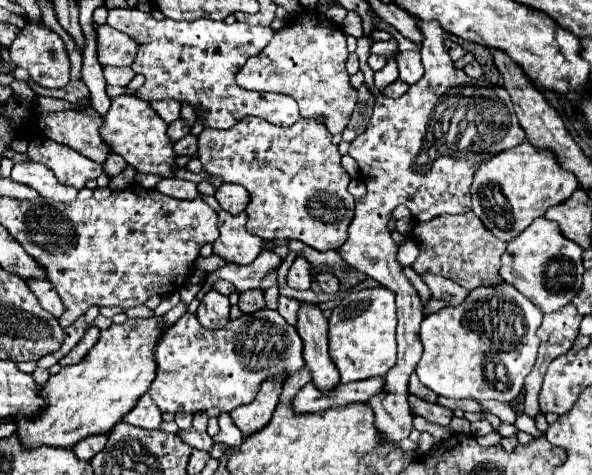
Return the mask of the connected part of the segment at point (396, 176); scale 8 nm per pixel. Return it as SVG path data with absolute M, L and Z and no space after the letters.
M417 21L417 25L425 35L421 47L425 75L399 99L377 95L367 129L351 141L349 155L361 167L367 195L357 201L355 217L349 225L349 239L339 249L345 263L397 293L397 363L387 371L381 393L369 401L375 411L375 427L387 441L409 437L413 429L413 415L407 401L407 379L415 371L423 353L419 339L423 305L415 287L405 277L403 267L397 263L397 245L387 227L391 211L397 205L407 205L418 222L431 221L445 213L467 213L471 209L469 187L479 165L493 153L497 155L525 141L509 93L503 87L487 83L483 77L471 79L465 71L455 69L443 47L443 29L431 21L427 25Z

